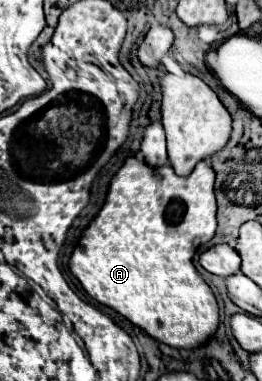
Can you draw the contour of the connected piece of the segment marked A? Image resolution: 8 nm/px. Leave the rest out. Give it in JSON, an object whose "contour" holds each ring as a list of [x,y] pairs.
{"contour":[[[129,157],[111,179],[103,209],[79,239],[83,251],[75,251],[69,261],[73,275],[95,301],[115,309],[155,341],[175,349],[201,347],[219,327],[217,299],[193,265],[197,249],[211,241],[217,231],[213,183],[215,173],[205,161],[201,161],[189,177],[179,177],[169,165],[153,169],[137,157]]]}

